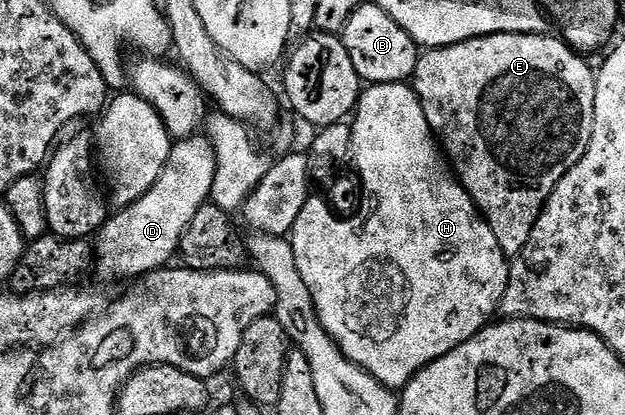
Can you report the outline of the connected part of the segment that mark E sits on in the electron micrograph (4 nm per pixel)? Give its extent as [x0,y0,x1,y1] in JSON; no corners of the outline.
[414,34,596,257]

